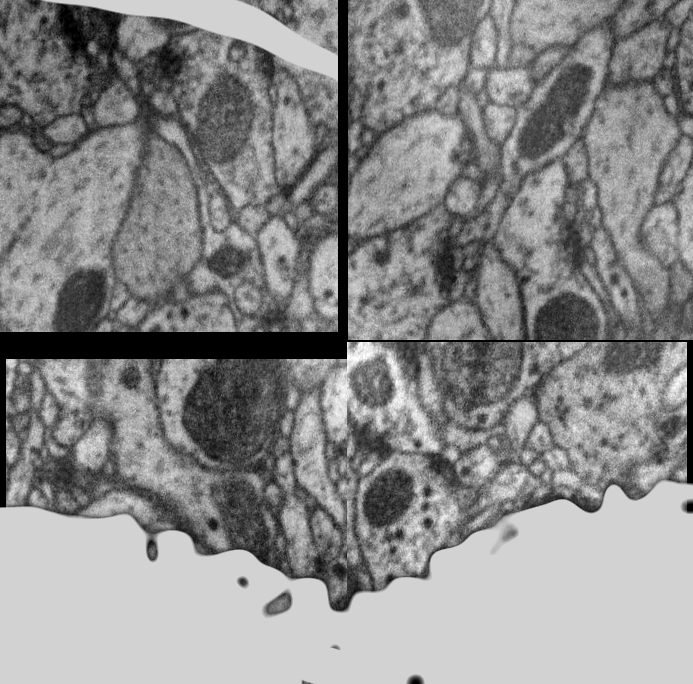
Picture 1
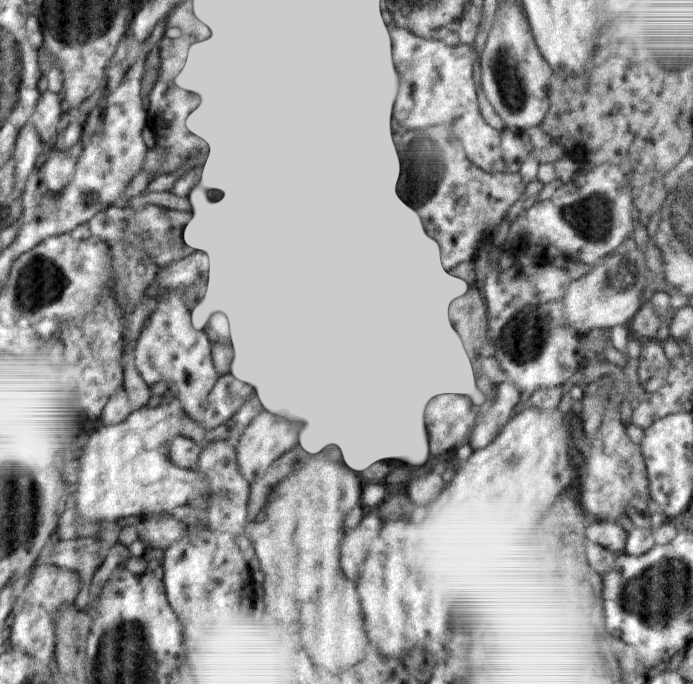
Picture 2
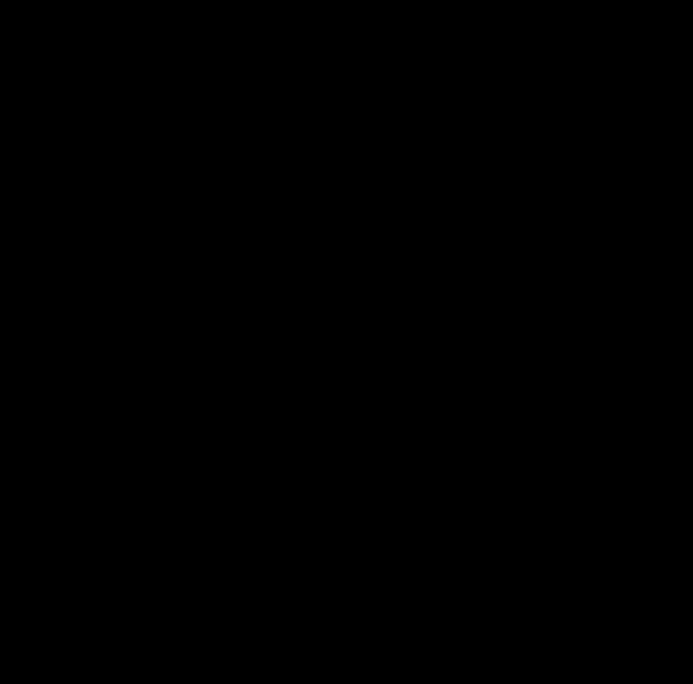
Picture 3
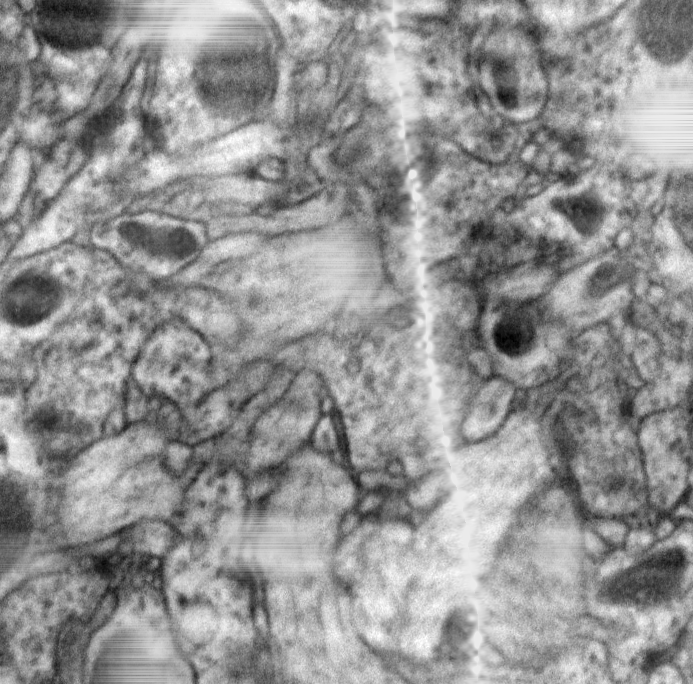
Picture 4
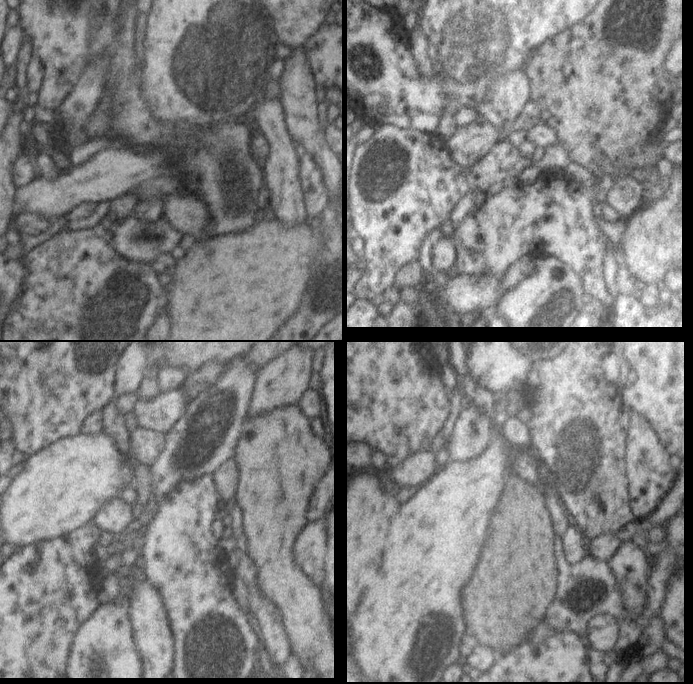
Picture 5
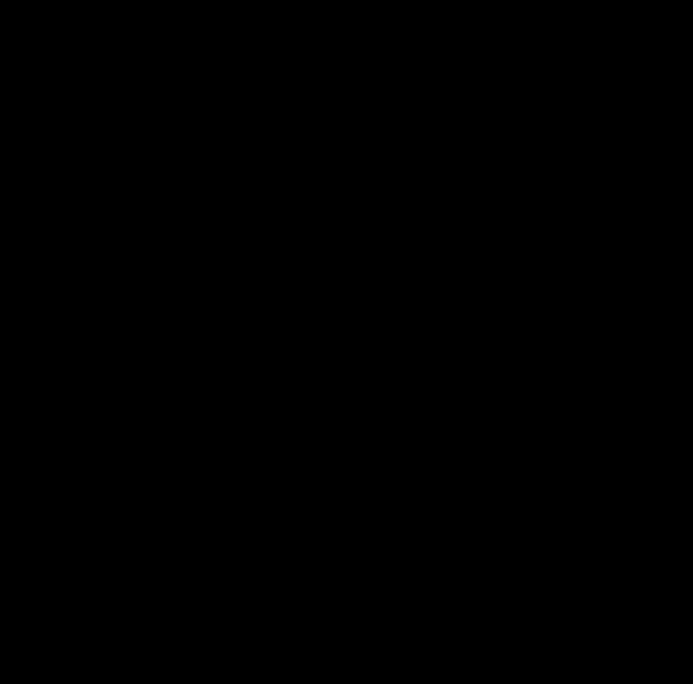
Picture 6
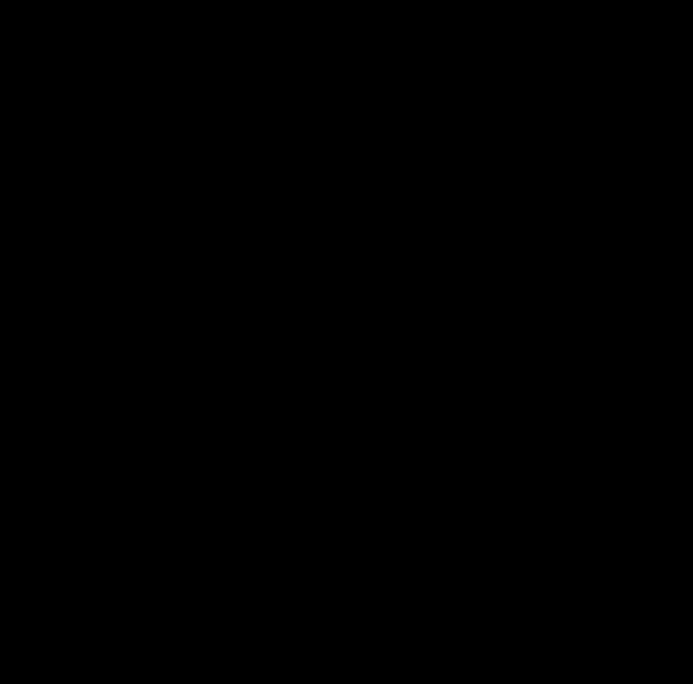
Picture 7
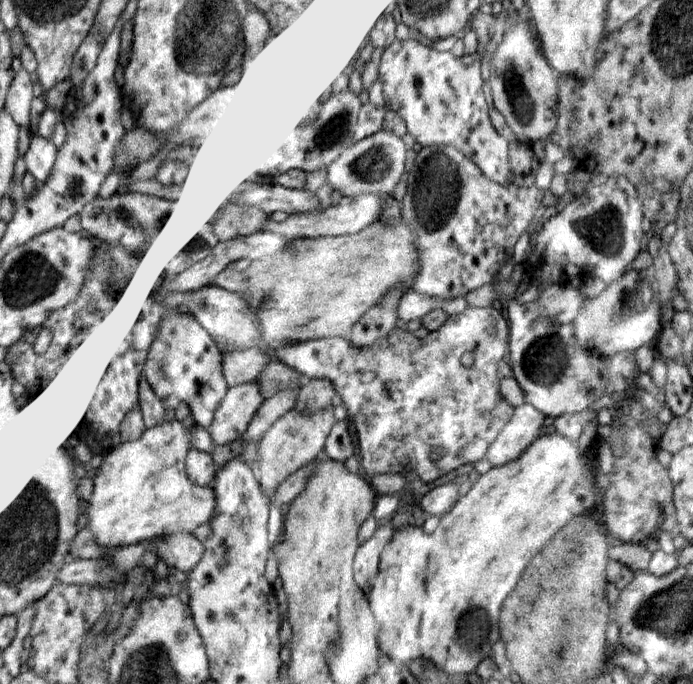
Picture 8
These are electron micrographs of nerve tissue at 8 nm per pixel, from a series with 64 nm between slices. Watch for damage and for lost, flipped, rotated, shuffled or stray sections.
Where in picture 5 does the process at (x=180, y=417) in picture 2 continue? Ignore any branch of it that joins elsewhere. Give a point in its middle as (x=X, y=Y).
(x=63, y=487)

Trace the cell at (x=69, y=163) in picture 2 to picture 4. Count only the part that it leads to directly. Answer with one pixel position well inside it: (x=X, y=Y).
(x=49, y=182)

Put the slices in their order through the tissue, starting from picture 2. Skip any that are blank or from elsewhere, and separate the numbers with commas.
2, 8, 4, 5, 1

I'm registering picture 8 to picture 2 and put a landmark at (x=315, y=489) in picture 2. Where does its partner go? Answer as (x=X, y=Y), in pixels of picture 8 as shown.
(x=332, y=503)

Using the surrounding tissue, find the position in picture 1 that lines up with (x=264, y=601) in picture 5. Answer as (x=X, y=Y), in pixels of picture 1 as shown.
(x=620, y=279)

